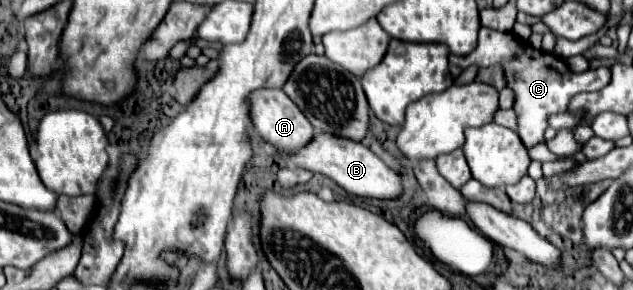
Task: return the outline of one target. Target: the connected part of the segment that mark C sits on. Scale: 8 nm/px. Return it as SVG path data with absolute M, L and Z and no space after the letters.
M480 28L478 46L466 56L450 54L450 64L460 66L462 70L466 66L502 66L506 86L514 92L514 112L518 116L516 132L526 148L532 148L546 140L544 132L548 128L548 116L568 112L568 104L576 94L598 92L610 82L610 68L606 66L578 74L572 72L562 58L532 48L528 42L518 40L512 32L498 32L492 28Z

